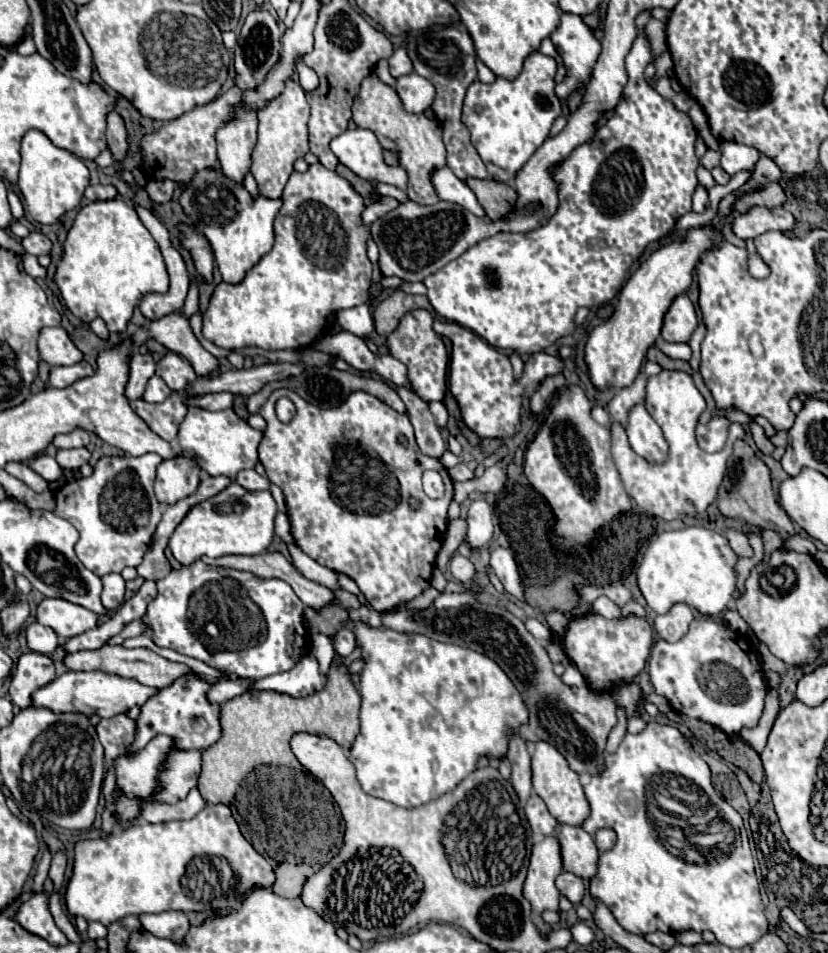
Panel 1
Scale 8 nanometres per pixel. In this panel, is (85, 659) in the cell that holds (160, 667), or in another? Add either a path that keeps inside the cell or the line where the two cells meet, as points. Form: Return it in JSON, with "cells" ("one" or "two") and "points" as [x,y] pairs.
{"cells":"one","points":[[150,659],[127,654]]}

